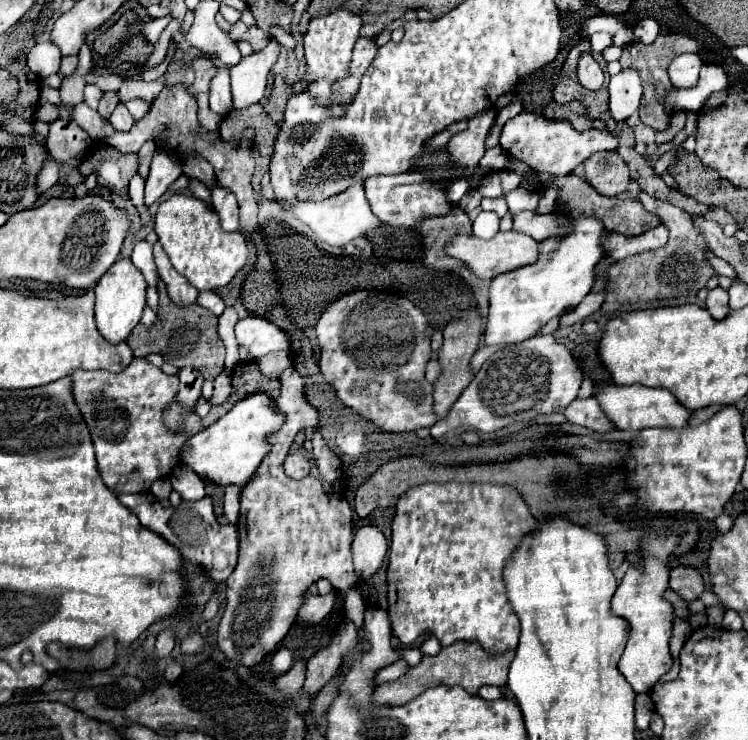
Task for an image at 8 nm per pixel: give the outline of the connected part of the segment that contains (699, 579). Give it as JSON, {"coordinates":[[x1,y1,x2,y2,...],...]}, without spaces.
{"coordinates":[[674,567,670,571,670,589,686,601,696,601,704,593,704,577,692,567]]}

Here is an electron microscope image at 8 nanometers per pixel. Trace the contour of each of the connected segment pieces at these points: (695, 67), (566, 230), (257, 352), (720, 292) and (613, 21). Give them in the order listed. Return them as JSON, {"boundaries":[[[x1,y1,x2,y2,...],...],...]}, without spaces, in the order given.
{"boundaries":[[[684,53,672,59,668,67,668,75,672,81,672,87,676,89,692,89,698,83,698,71,702,67,702,61,698,55]],[[522,211,514,215,514,229,532,235,532,239,536,241,542,241,548,237,570,235,572,225,568,221,558,219,556,215,538,215,532,211]],[[244,317,236,323,236,341,252,357,262,357,272,351,290,349,286,335,264,317]],[[714,287,708,291,708,297,706,297,706,309,710,311,710,315,714,319,724,319,730,309,728,309,728,291,722,289,722,287]],[[598,15,598,17,588,19,582,25,582,35,588,35,592,31,606,31,606,33,610,33,610,37,616,37,616,33,620,29,622,29,622,23,616,17,612,17,612,15]]]}

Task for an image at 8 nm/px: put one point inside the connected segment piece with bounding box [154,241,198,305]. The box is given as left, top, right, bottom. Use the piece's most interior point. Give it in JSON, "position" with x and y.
{"position":[180,291]}

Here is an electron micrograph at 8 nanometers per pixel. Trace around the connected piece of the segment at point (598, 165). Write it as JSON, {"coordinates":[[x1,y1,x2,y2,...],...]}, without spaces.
{"coordinates":[[616,151,594,153,584,161,588,183,606,197,616,197,626,191,630,183,630,173,626,163]]}

